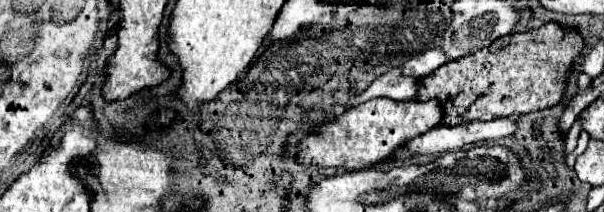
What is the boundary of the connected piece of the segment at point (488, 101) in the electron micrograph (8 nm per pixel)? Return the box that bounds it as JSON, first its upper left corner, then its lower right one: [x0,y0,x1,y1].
[418,23,584,125]

